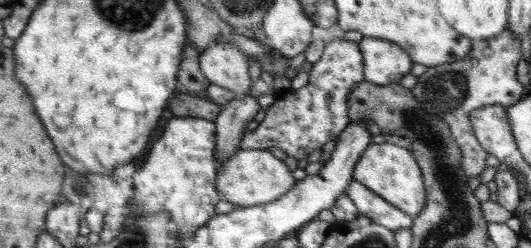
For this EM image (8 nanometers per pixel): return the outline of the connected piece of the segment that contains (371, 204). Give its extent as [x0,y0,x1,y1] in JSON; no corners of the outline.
[344,181,413,231]

